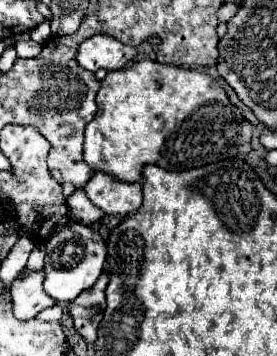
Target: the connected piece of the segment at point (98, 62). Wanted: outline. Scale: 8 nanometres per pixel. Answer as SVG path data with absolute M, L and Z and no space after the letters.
M97 34L79 44L75 60L91 72L95 72L99 68L119 70L119 68L127 66L127 62L131 62L135 58L135 54L137 54L137 50L133 46L125 46L111 36Z

